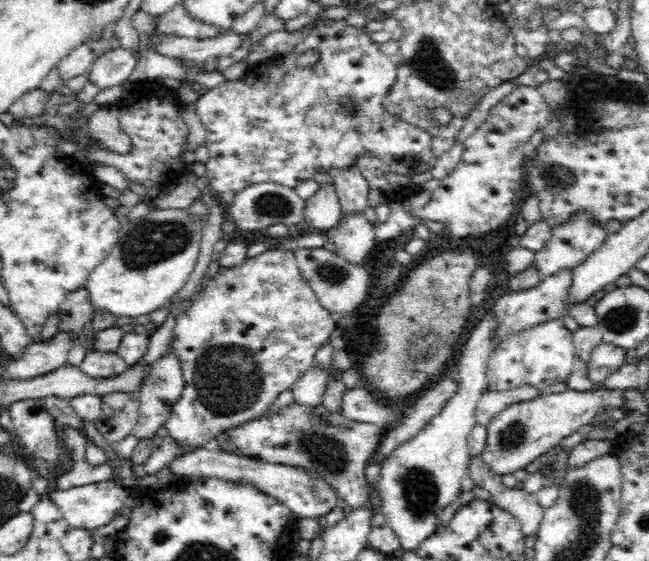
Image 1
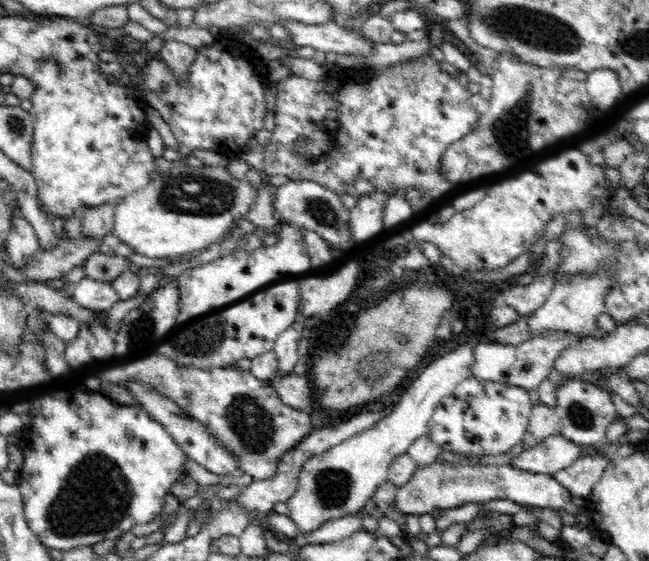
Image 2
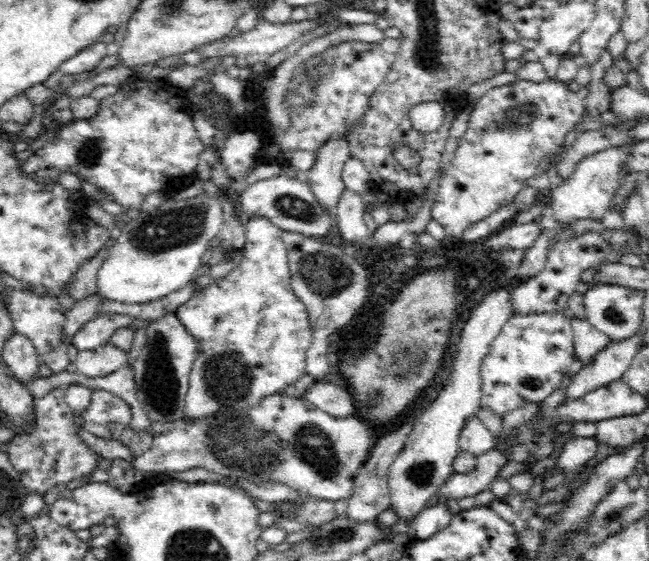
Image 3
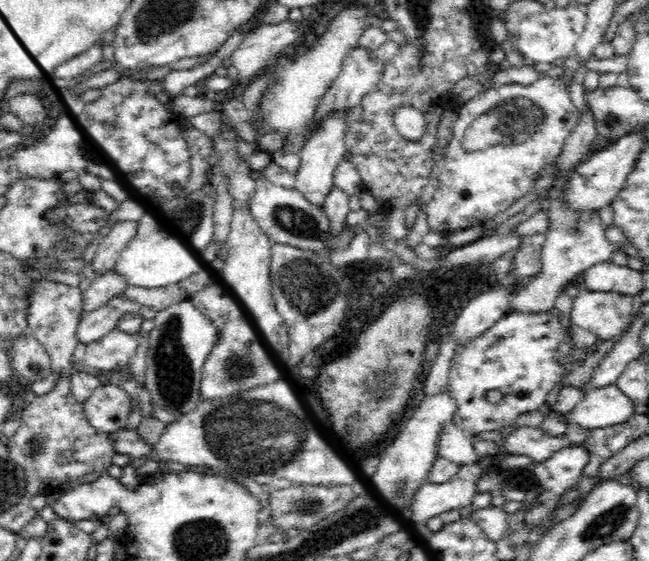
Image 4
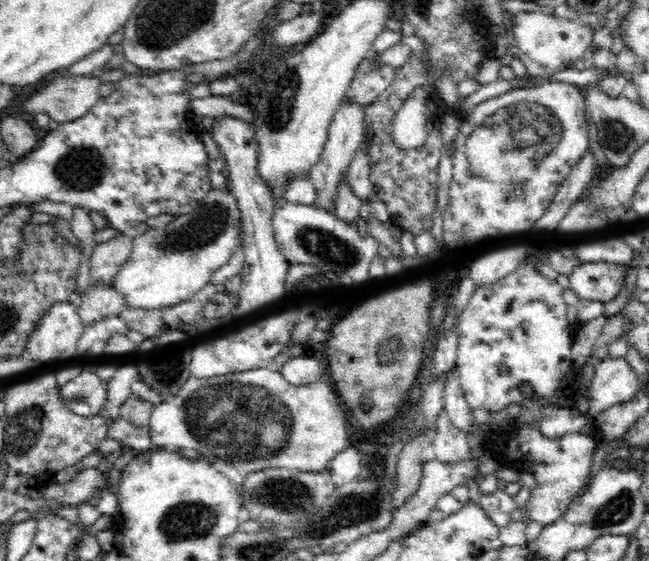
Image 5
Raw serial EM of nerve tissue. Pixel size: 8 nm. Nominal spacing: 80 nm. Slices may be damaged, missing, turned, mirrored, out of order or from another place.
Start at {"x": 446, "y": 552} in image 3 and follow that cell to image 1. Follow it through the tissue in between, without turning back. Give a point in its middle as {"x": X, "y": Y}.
{"x": 481, "y": 553}

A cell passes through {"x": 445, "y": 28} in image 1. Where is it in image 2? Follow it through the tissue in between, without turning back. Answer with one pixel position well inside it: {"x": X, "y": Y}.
{"x": 542, "y": 126}

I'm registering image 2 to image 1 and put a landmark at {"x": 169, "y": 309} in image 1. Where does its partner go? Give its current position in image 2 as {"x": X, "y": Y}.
{"x": 177, "y": 265}

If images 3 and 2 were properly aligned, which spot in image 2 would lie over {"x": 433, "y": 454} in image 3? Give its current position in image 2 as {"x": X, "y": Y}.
{"x": 354, "y": 467}

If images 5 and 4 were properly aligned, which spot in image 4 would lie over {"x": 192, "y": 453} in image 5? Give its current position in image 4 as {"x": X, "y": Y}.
{"x": 205, "y": 468}

